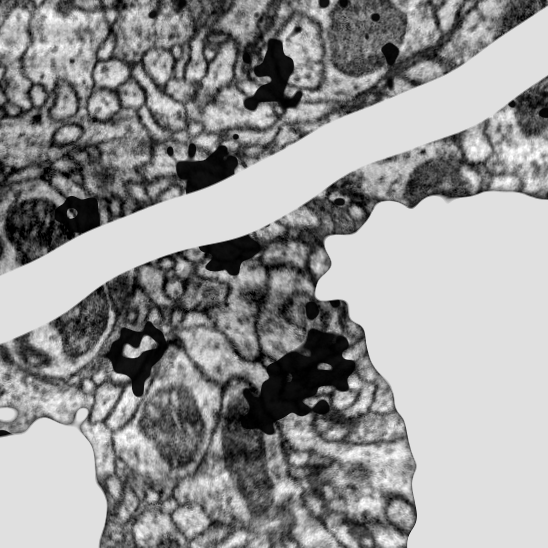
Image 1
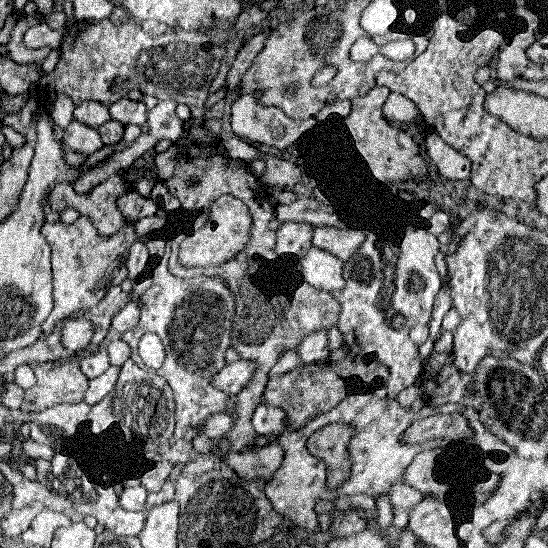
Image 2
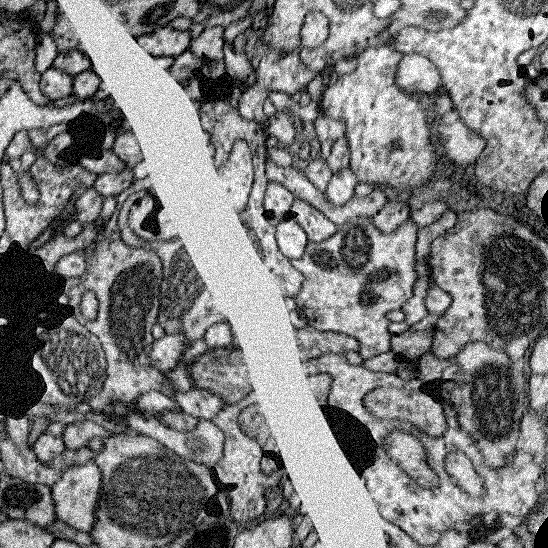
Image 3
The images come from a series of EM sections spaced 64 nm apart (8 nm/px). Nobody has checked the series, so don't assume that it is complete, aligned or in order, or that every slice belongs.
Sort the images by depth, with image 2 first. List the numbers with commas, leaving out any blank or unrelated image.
2, 3, 1

